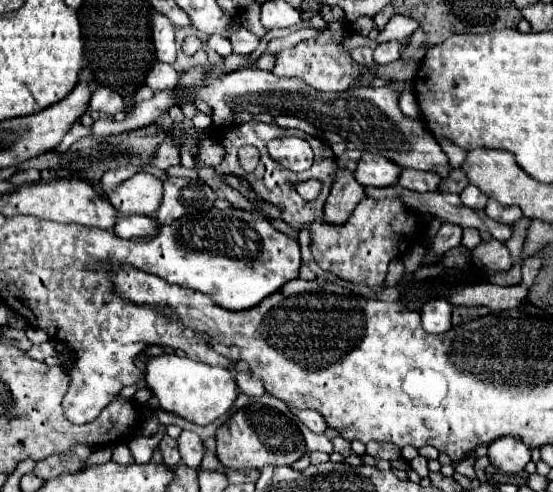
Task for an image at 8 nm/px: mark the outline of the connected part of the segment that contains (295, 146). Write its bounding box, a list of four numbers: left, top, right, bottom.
[266,136,314,172]

